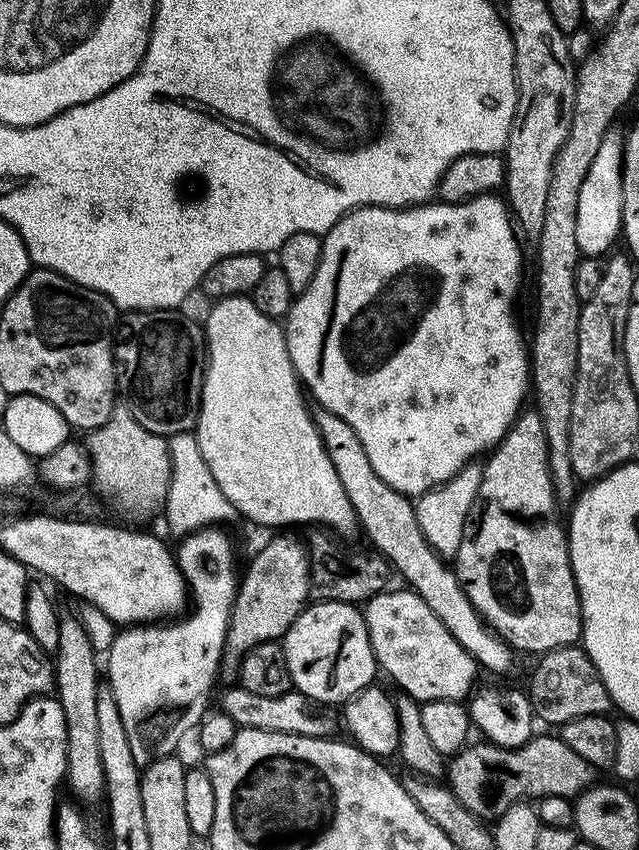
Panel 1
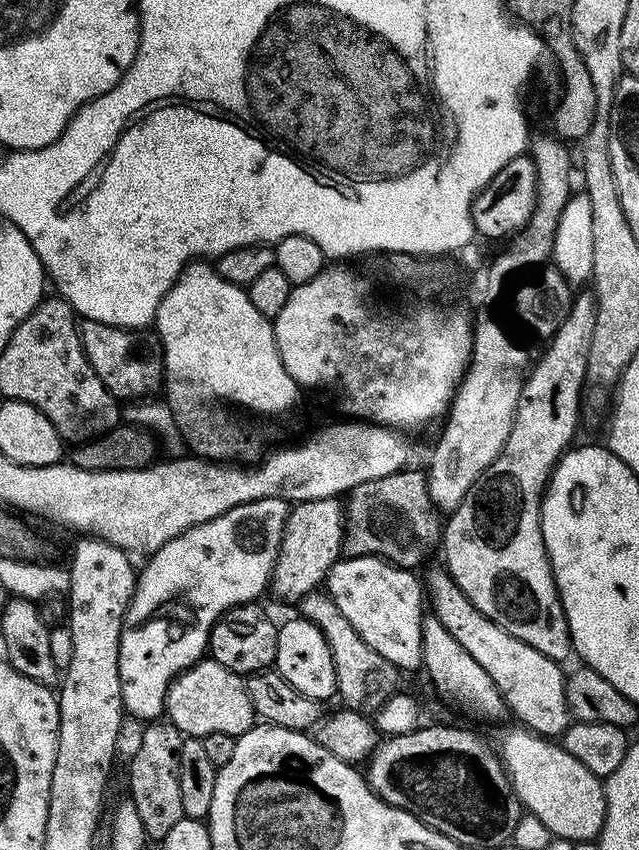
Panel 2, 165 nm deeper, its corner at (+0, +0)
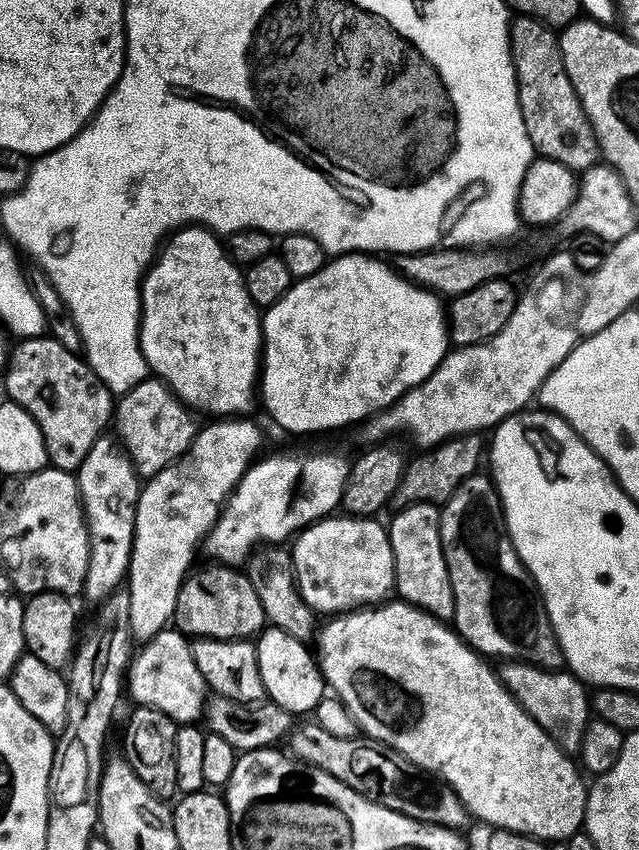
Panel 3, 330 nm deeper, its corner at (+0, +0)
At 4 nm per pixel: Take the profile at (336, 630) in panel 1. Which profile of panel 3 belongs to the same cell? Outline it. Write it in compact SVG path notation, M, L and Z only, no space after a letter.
M271 626L265 627L254 645L267 699L293 714L314 711L324 696L324 688L326 692L326 681L313 649L311 652L305 641L290 638L290 634Z

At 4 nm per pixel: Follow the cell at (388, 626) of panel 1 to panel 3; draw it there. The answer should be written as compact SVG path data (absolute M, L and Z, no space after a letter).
M333 514L316 521L295 537L297 552L291 553L292 562L303 583L304 580L308 583L306 596L309 601L321 600L336 608L340 600L352 600L356 596L357 605L379 606L393 595L396 587L394 550L387 527L383 523L380 525L378 520Z

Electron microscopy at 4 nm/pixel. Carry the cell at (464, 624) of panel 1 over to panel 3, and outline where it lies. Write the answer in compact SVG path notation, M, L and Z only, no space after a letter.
M504 662L498 675L504 689L524 707L527 714L563 752L579 753L585 730L590 721L590 692L583 680L567 670L549 670L539 664Z

